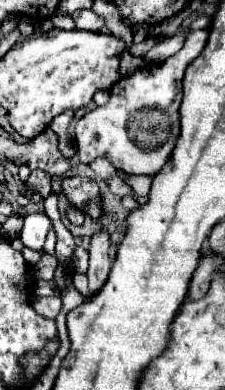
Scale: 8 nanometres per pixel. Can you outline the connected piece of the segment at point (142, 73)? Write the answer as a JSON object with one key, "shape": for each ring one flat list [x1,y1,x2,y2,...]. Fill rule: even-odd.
{"shape":[[194,31,186,35,184,47,168,57,164,63,146,63,136,73,122,77,110,89,110,101,104,107,88,111,76,125,76,155,82,163,90,165,96,157,108,157,110,163,128,175,156,175,172,155,180,135,180,103,182,103,182,77,186,67,202,53,208,31],[156,113,164,115,168,127,160,127]]}

